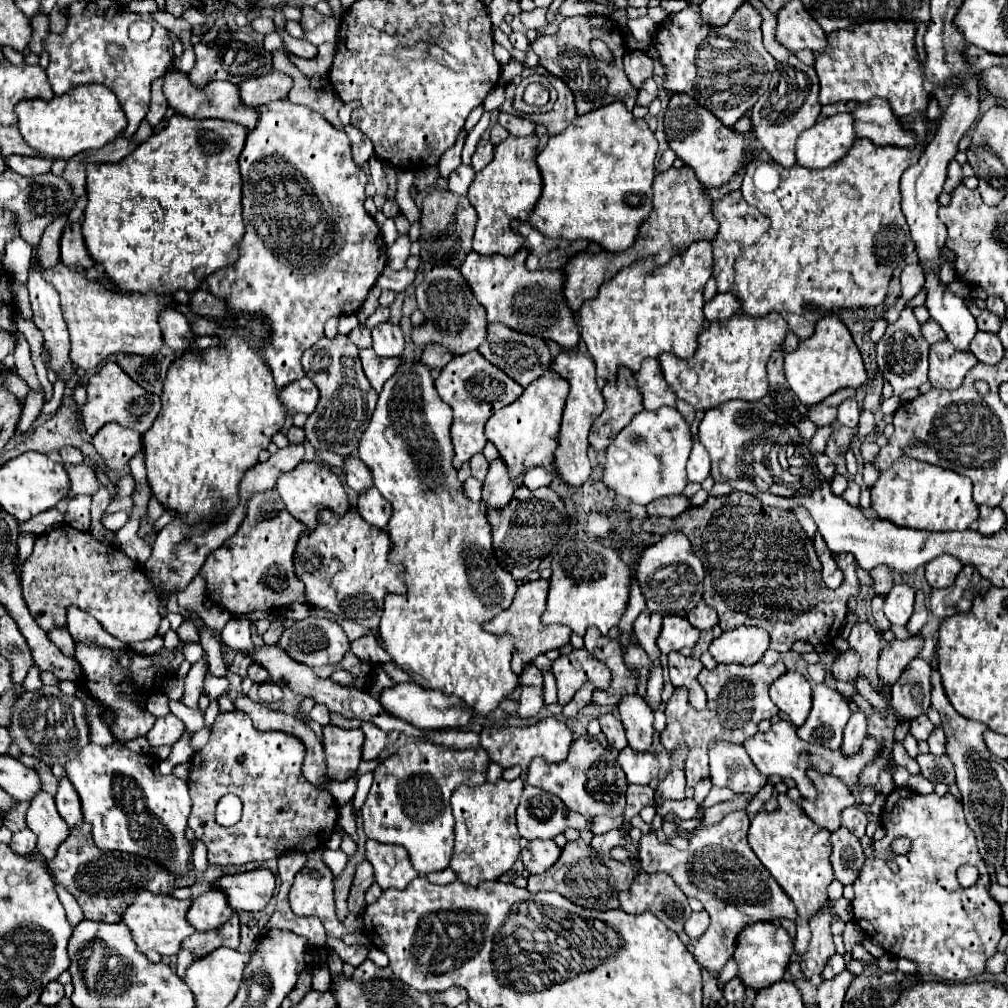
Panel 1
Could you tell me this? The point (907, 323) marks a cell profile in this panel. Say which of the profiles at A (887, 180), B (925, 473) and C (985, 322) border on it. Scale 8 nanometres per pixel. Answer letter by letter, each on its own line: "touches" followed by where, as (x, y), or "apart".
A: apart
B: apart
C: apart

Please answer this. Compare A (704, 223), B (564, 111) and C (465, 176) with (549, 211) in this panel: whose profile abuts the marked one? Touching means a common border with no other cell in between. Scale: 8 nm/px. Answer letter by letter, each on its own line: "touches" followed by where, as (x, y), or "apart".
A: touches (649, 214)
B: touches (565, 128)
C: apart

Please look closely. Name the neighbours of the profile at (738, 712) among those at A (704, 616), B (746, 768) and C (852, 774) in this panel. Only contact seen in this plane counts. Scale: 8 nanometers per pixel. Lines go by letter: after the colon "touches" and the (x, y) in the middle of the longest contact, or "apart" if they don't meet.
A: apart
B: touches (712, 743)
C: touches (750, 737)

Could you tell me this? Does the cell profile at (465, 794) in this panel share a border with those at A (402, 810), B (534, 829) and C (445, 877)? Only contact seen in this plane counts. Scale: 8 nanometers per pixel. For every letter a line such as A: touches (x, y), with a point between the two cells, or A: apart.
A: touches (452, 814)
B: touches (516, 809)
C: touches (454, 872)

